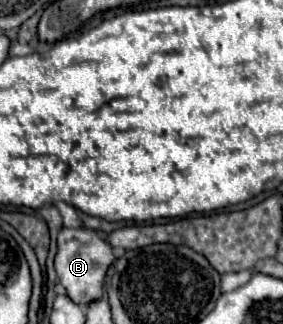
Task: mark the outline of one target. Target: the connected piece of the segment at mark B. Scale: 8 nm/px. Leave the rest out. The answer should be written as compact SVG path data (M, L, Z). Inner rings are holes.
M62 227L62 231L58 233L58 253L54 259L54 269L56 269L58 281L64 285L68 297L74 303L86 305L86 303L102 297L104 275L106 275L108 267L112 265L112 261L114 261L112 247L108 245L104 233L92 231L86 227L78 227L78 229Z

